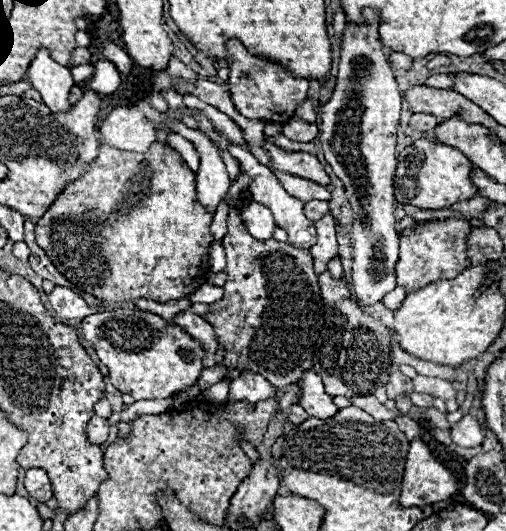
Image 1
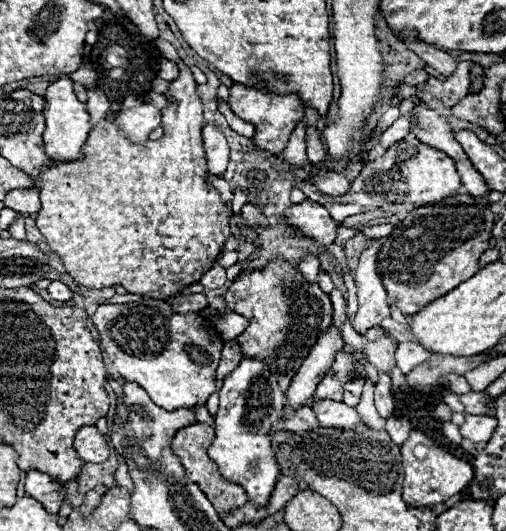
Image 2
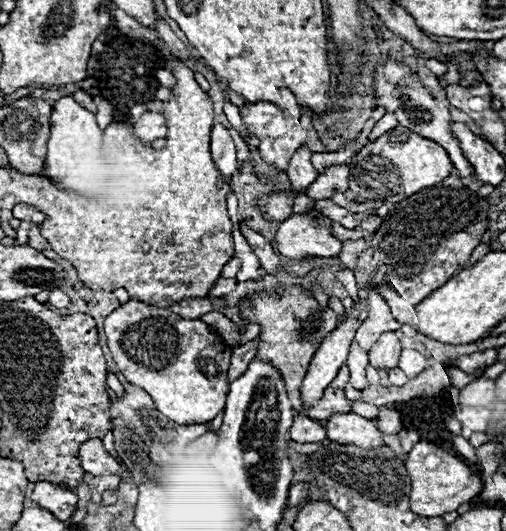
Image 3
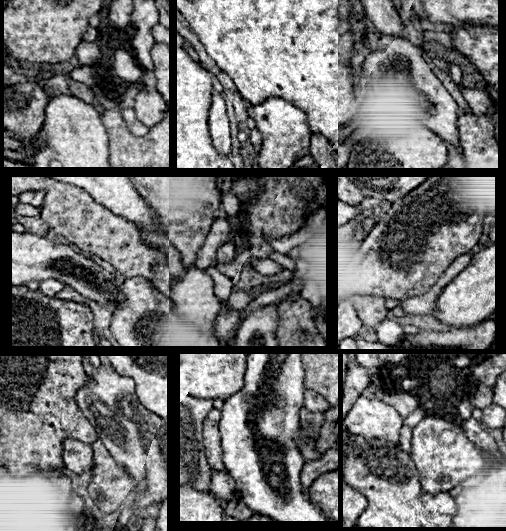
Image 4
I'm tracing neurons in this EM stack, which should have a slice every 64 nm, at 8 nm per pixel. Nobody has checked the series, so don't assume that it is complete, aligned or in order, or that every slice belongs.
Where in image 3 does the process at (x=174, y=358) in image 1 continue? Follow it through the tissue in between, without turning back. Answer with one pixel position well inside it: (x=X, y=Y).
(x=184, y=365)

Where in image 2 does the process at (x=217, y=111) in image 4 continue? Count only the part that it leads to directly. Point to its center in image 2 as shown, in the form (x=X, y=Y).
(x=217, y=152)

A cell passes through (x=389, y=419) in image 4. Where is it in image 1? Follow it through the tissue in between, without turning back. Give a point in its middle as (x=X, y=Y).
(x=313, y=399)

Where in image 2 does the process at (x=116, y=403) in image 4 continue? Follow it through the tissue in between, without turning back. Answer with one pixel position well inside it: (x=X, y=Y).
(x=163, y=498)

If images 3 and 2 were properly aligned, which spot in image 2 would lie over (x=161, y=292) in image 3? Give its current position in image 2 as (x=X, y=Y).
(x=155, y=282)

